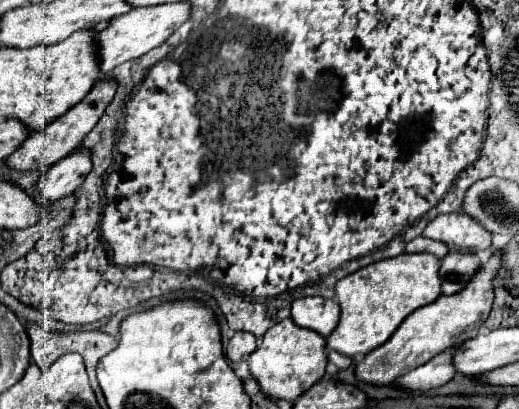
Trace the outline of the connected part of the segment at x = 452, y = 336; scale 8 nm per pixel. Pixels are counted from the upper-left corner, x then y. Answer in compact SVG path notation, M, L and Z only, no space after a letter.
M494 251L490 261L474 275L474 279L456 295L442 295L434 303L424 305L422 309L416 309L394 333L392 337L380 345L378 349L370 351L368 355L360 357L354 367L354 375L362 383L370 385L390 385L396 377L404 375L406 371L412 371L438 353L446 351L452 345L458 345L464 339L470 339L472 335L478 333L480 325L488 319L492 301L494 301L494 289L492 289L492 279L496 277L496 271L500 267L500 253Z

